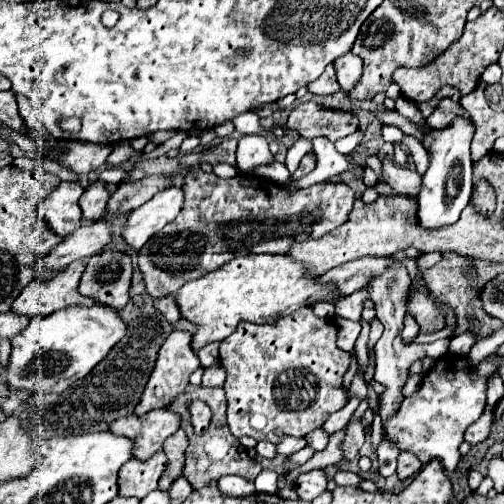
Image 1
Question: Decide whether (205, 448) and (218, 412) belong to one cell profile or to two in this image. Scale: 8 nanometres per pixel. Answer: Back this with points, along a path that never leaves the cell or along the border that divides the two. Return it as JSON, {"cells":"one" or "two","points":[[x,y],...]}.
{"cells":"one","points":[[212,431]]}

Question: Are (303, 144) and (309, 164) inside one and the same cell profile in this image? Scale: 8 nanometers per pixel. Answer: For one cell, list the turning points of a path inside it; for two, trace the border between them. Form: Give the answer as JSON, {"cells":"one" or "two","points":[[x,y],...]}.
{"cells":"two","points":[[292,173],[295,172],[295,170],[297,170],[297,168],[299,167],[299,164],[301,163],[303,156],[305,156],[307,152],[313,151]]}

